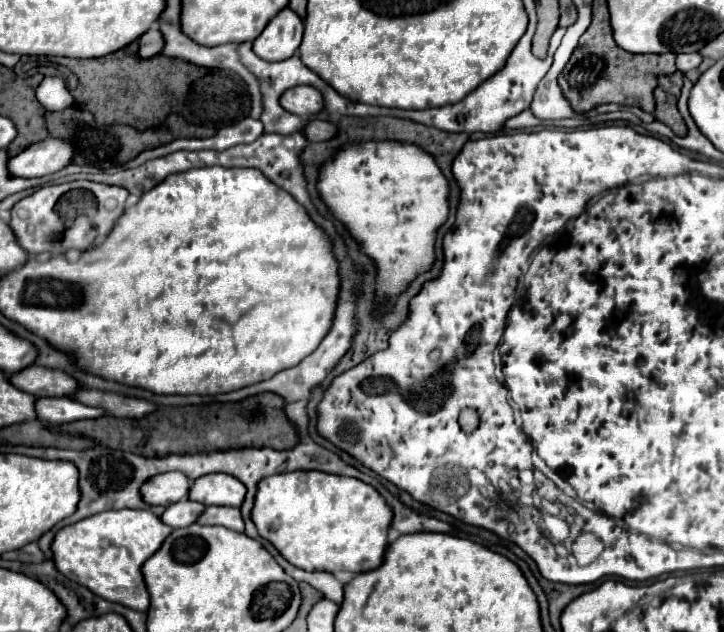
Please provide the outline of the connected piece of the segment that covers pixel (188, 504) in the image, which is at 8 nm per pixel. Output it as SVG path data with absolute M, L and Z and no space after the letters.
M179 500L171 506L167 506L167 510L161 516L163 524L169 524L171 528L185 528L189 524L193 524L197 520L197 516L203 512L203 504L193 502L193 500Z

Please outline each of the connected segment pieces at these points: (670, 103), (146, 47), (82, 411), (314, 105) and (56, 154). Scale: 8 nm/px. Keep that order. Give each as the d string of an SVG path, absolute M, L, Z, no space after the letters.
M655 96L655 120L667 124L675 134L683 136L687 132L685 122L677 110L677 96Z
M153 24L153 26L139 38L139 56L151 58L151 56L155 56L155 54L161 52L161 50L159 50L161 46L163 46L163 36L161 36L157 24Z
M37 398L37 418L49 424L67 424L85 418L99 418L105 412L101 408L89 408L71 398Z
M295 86L285 90L279 102L287 112L297 116L311 116L323 108L323 96L313 86Z
M45 138L27 146L23 152L13 156L7 164L9 172L19 178L37 178L59 172L73 158L73 148L69 142L59 138Z

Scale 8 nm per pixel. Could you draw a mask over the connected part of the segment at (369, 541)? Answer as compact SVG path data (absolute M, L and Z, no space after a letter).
M297 470L269 476L257 484L251 520L293 566L307 572L349 570L359 574L375 570L383 562L391 508L373 486L357 478Z

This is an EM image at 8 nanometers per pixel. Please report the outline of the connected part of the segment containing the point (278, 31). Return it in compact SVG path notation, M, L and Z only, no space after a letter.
M283 8L283 12L277 12L265 30L253 40L253 52L269 62L287 60L297 52L301 36L303 20L291 8Z

